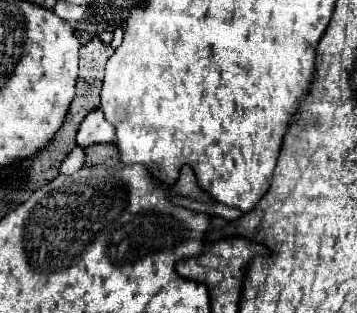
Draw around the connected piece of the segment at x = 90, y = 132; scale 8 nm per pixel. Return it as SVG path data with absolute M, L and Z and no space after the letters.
M101 110L89 112L77 132L77 144L81 148L93 146L93 144L107 144L107 142L113 142L113 138L115 138L113 126L105 120Z

